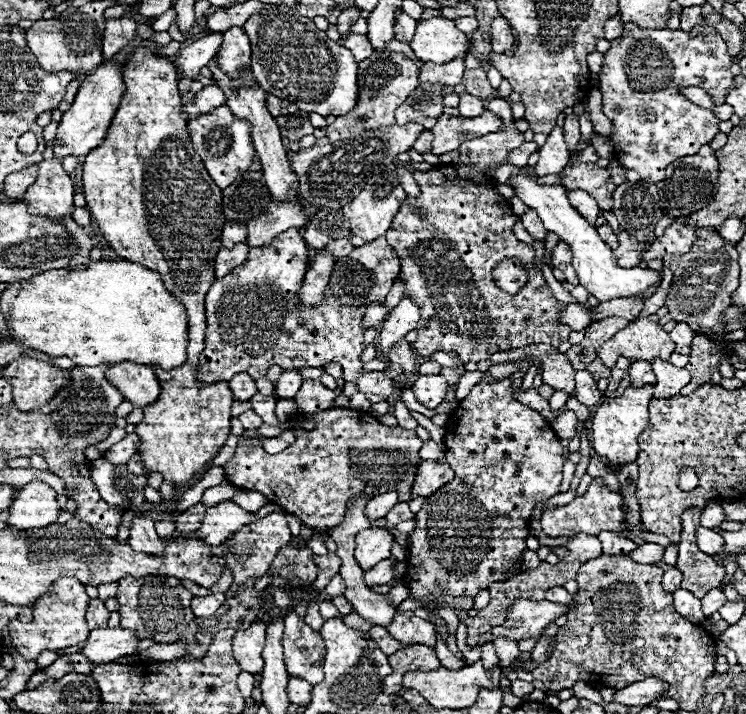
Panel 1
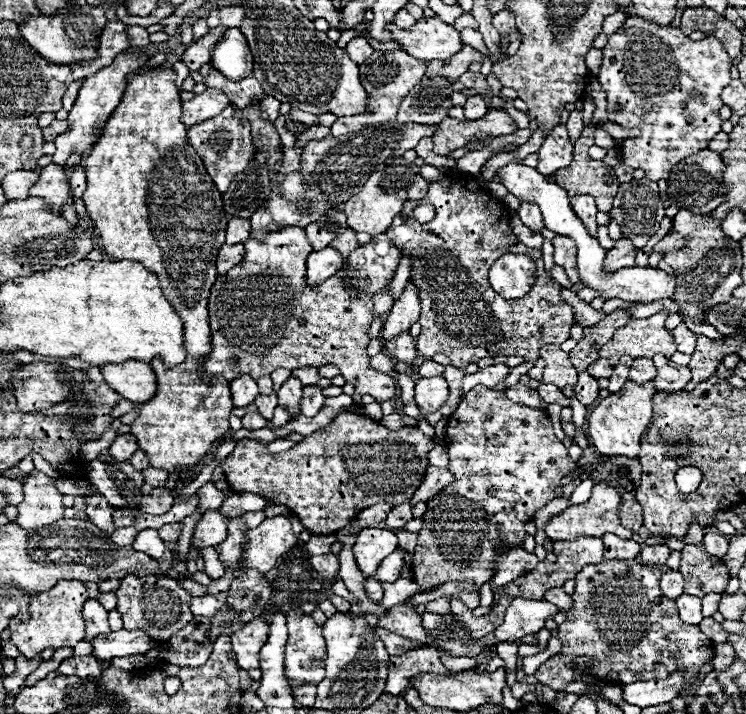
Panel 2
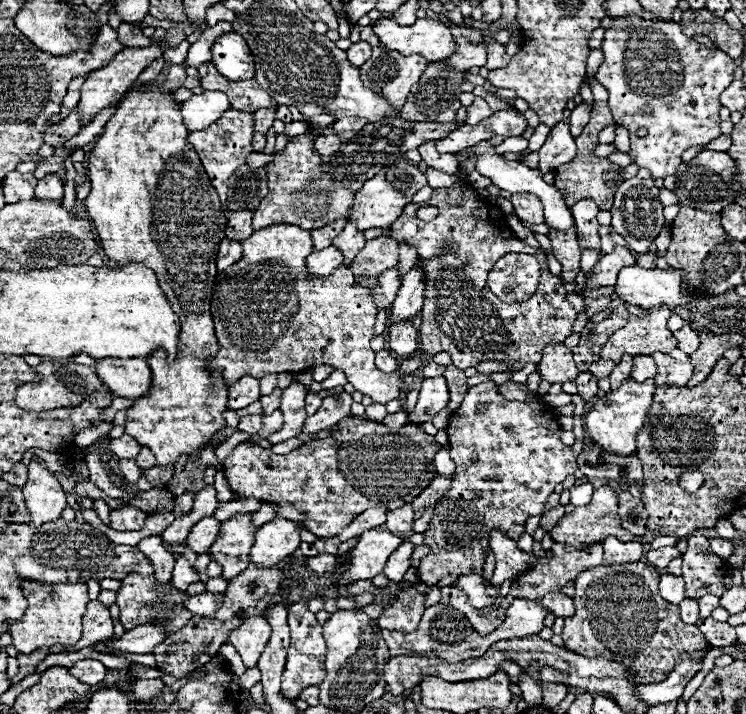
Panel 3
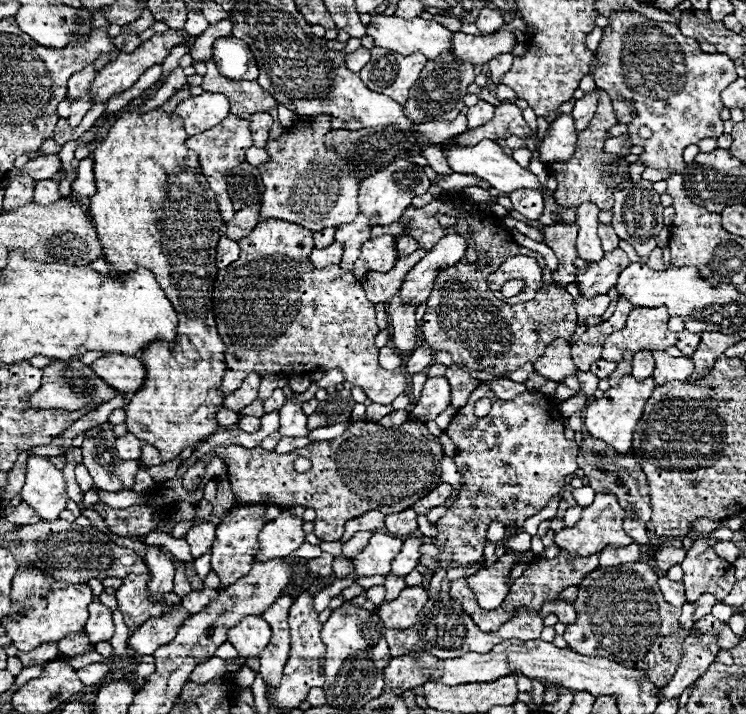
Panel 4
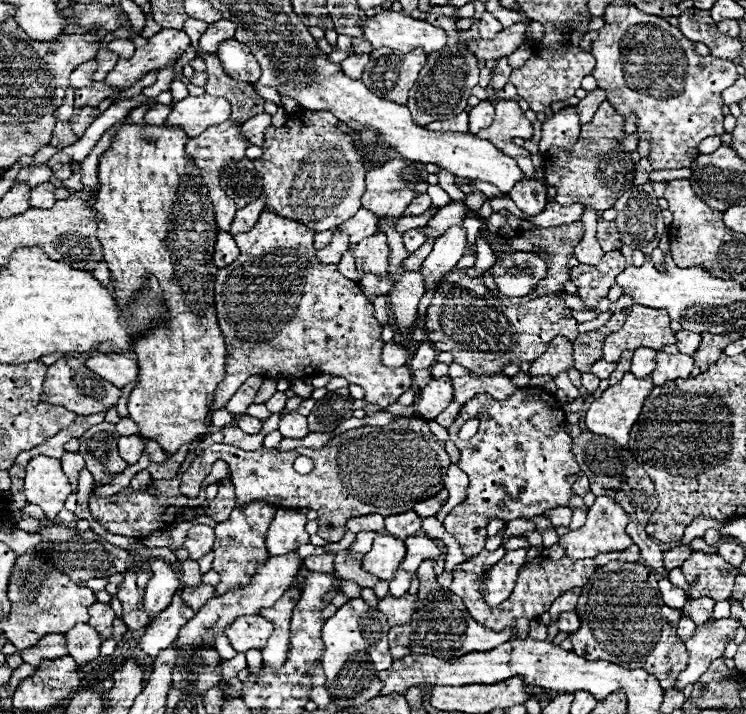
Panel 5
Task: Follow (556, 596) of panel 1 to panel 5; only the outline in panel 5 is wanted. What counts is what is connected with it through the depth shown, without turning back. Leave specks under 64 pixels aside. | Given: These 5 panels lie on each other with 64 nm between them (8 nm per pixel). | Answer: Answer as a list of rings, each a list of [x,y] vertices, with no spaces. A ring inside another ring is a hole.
[[[562,612],[560,620],[558,620],[558,628],[562,632],[566,632],[566,634],[572,634],[572,632],[576,632],[580,628],[580,620],[578,620],[578,616],[574,612]]]

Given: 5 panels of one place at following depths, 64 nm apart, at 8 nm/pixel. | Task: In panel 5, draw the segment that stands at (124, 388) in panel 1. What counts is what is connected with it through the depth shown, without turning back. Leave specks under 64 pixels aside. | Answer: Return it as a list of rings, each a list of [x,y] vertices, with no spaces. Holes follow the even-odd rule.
[[[112,350],[108,352],[96,352],[94,356],[86,358],[84,362],[94,374],[102,376],[104,380],[124,388],[130,382],[136,382],[138,378],[138,366],[136,360],[124,356],[124,354],[116,354]]]

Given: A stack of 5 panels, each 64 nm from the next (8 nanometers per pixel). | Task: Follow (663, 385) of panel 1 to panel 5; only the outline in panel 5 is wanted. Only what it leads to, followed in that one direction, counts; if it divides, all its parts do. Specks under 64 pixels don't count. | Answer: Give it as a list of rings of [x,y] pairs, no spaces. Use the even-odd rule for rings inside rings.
[[[658,352],[656,362],[658,362],[656,370],[652,372],[654,386],[662,386],[668,380],[676,380],[676,378],[688,378],[692,368],[694,368],[694,360],[688,354]]]

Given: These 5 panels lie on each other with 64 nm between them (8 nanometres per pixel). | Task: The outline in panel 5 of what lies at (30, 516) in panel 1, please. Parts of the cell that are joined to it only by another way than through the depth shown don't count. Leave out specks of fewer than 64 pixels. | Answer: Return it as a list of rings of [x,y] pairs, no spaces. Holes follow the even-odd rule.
[[[34,456],[26,466],[24,494],[30,504],[38,504],[48,518],[54,518],[72,494],[62,464],[50,456]]]

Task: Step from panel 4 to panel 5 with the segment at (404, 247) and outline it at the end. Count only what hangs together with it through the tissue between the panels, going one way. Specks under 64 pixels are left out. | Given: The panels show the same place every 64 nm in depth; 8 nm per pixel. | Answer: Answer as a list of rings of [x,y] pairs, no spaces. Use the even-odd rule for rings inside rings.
[[[412,228],[412,230],[408,230],[406,234],[404,234],[404,244],[406,244],[406,248],[410,250],[410,252],[414,252],[414,250],[418,250],[422,244],[424,244],[424,232],[422,232],[422,228]]]

